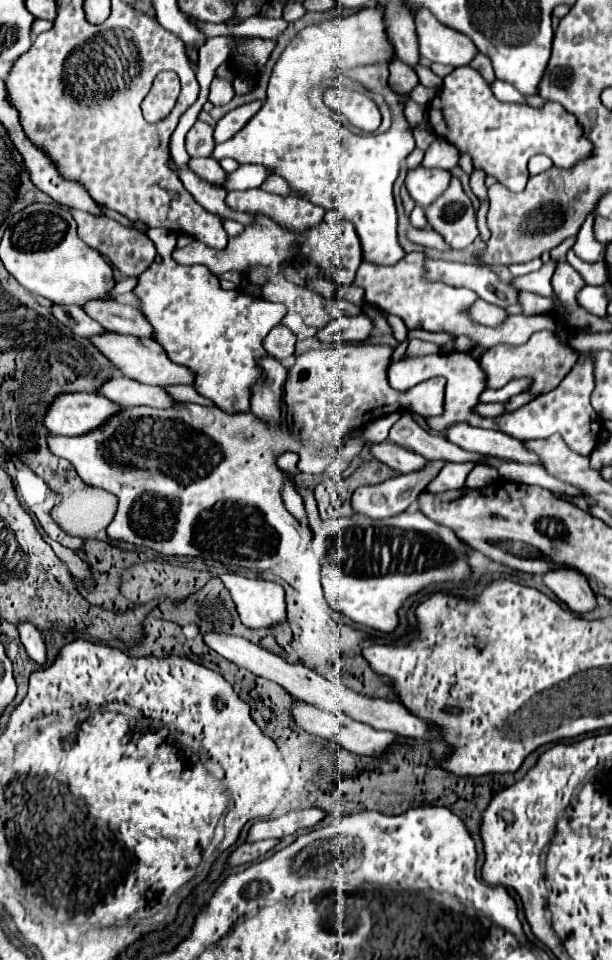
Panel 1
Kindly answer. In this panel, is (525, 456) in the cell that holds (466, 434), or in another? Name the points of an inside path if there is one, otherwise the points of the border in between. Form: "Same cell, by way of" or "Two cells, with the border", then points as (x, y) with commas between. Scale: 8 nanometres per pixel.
Same cell, by way of (496, 448)

